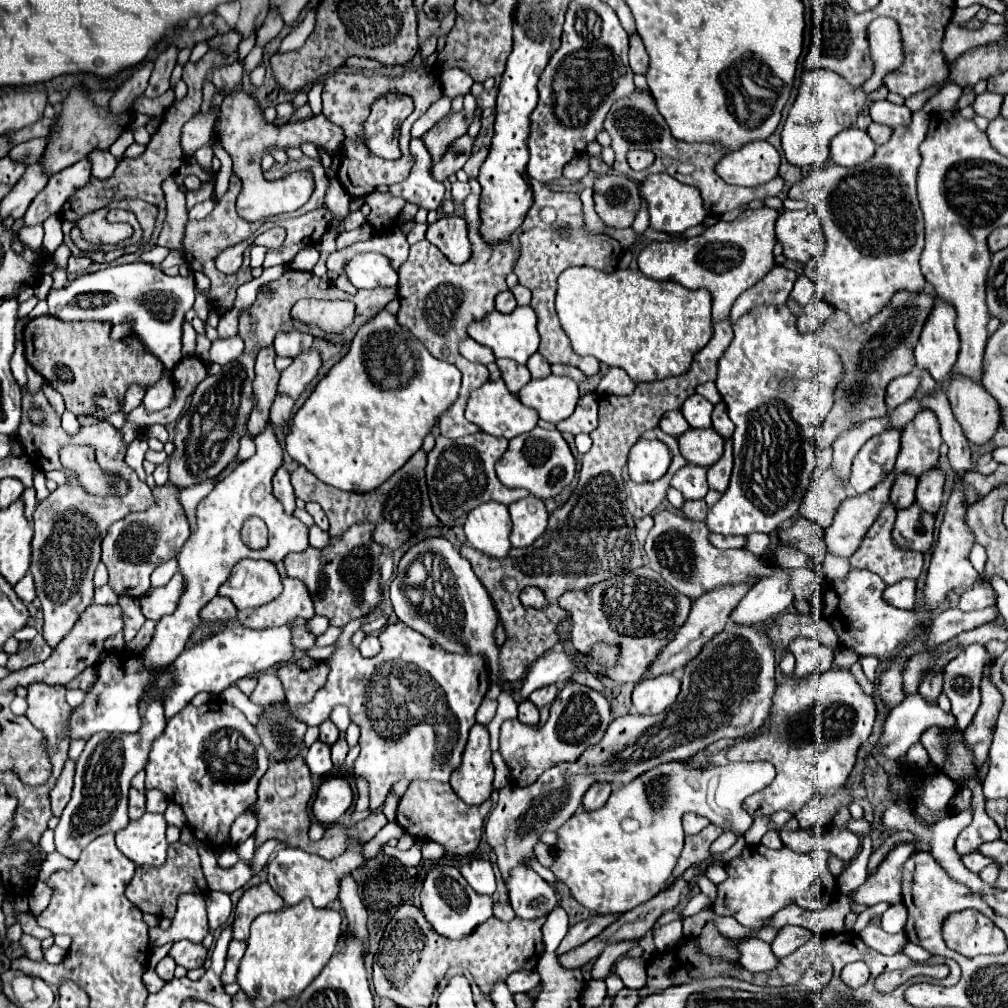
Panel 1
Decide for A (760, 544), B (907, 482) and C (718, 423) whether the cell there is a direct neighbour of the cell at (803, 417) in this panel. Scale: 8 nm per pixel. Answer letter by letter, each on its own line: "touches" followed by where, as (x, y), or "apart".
A: touches (757, 532)
B: apart
C: touches (726, 411)

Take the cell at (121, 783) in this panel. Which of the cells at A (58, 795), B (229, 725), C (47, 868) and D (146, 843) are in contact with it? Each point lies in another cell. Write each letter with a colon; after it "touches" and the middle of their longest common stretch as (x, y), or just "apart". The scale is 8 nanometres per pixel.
A: touches (71, 790)
B: touches (151, 744)
C: touches (65, 856)
D: touches (123, 828)

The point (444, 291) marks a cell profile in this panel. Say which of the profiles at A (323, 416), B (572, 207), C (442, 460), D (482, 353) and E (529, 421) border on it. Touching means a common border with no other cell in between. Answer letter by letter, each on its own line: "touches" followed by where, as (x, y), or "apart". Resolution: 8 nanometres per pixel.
A: touches (436, 358)
B: touches (515, 261)
C: touches (459, 437)
D: touches (465, 357)
E: touches (465, 407)

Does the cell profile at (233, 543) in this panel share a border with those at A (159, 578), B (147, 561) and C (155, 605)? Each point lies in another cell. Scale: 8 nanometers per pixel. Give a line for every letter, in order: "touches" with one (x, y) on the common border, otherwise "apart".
A: touches (177, 563)
B: touches (183, 544)
C: touches (179, 596)

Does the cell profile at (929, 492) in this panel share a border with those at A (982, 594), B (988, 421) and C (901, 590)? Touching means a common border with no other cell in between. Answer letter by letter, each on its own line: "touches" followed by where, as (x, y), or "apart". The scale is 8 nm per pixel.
A: apart
B: apart
C: apart

